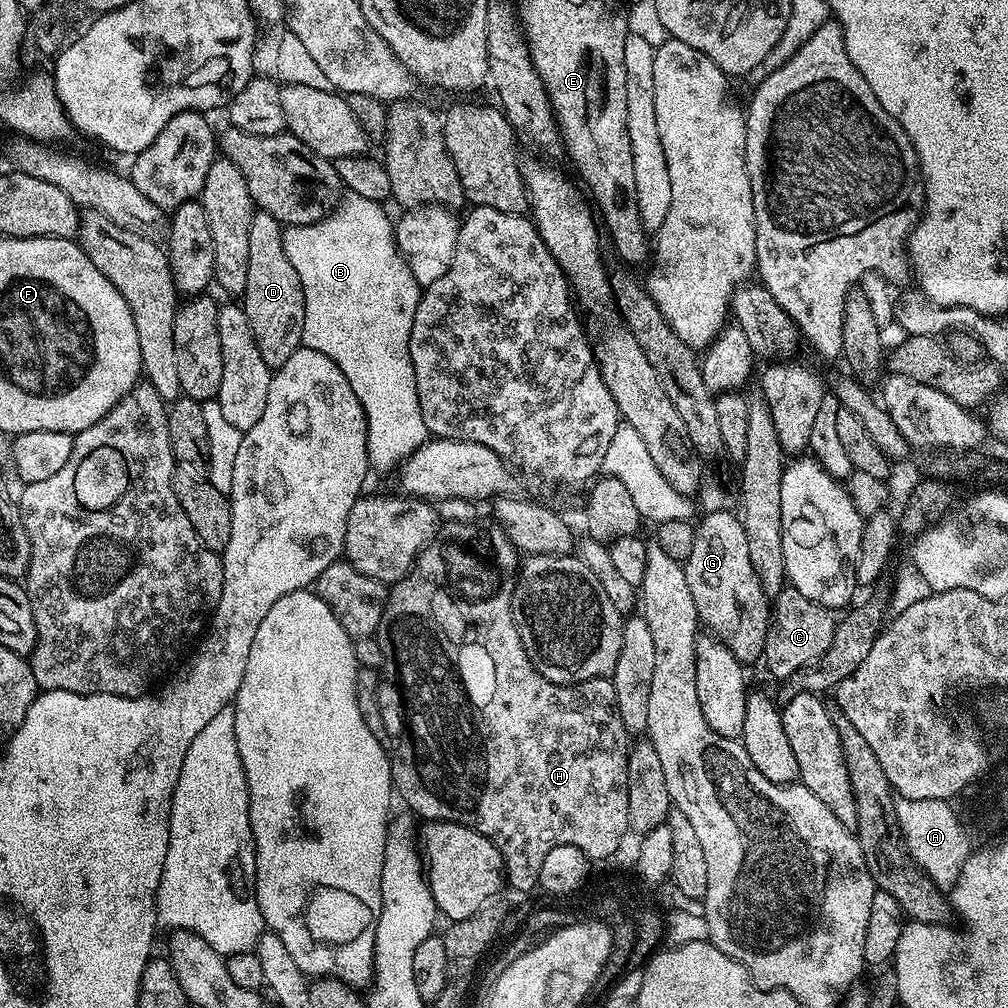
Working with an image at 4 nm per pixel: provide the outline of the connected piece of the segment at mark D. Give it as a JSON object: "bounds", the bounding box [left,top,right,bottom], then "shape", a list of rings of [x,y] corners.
{"bounds":[242,210,306,370],"shape":[[[256,210],[250,222],[250,267],[246,269],[246,290],[242,297],[242,307],[250,330],[254,334],[254,342],[258,342],[258,354],[262,354],[262,362],[273,370],[282,366],[282,362],[290,359],[290,354],[298,350],[304,343],[304,319],[306,318],[306,302],[302,282],[298,278],[298,270],[290,266],[290,258],[286,258],[284,249],[284,228],[280,221],[270,214]]]}

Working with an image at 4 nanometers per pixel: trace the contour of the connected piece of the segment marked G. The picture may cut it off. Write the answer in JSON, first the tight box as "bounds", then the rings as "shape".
{"bounds":[684,511,770,666],"shape":[[[705,511],[704,517],[695,525],[694,544],[690,556],[685,560],[684,573],[686,583],[690,586],[690,595],[694,597],[696,614],[701,625],[704,624],[709,633],[721,640],[738,658],[740,663],[748,666],[751,660],[759,661],[764,654],[764,643],[770,623],[770,598],[762,590],[758,574],[754,574],[754,566],[750,563],[750,546],[746,542],[746,530],[735,511]]]}

